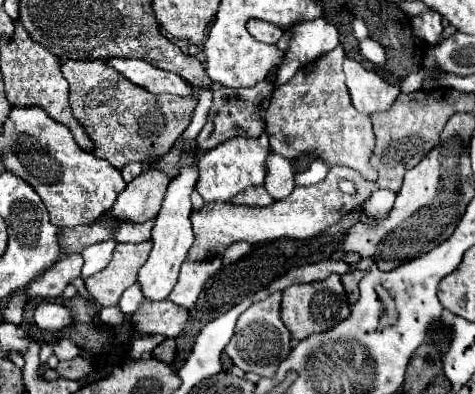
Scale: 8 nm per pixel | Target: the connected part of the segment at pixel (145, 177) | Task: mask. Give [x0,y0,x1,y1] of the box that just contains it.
[111,169,171,223]

